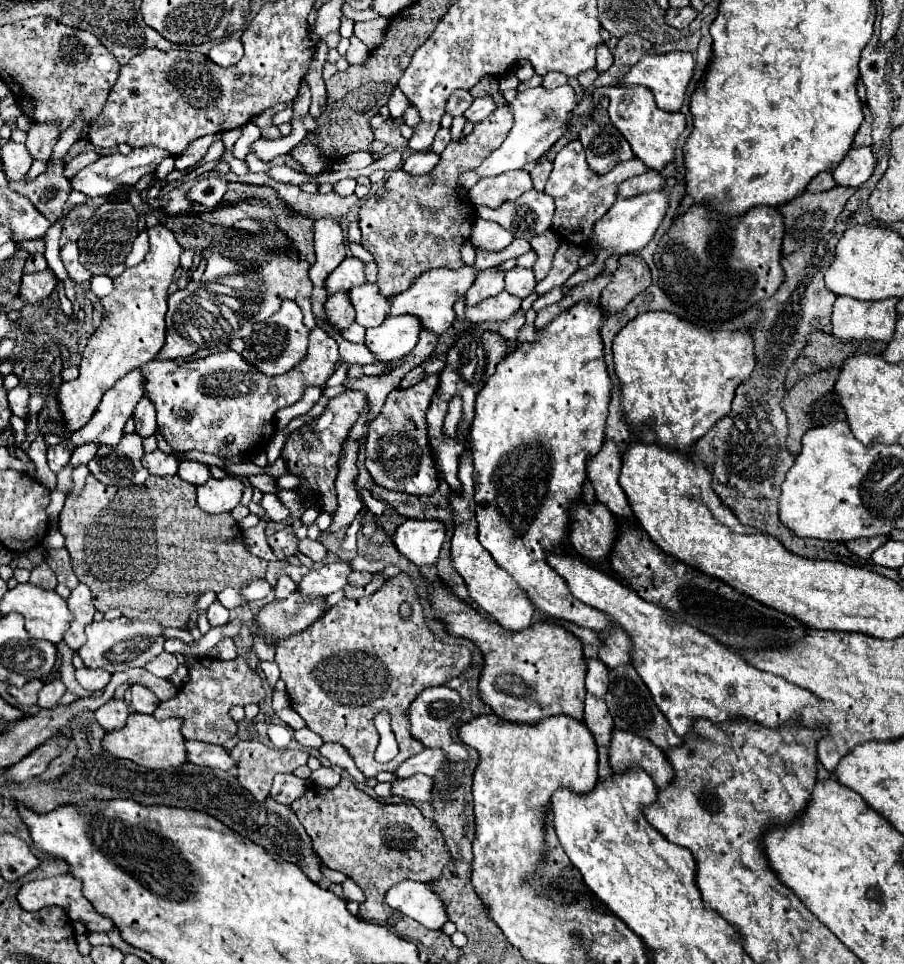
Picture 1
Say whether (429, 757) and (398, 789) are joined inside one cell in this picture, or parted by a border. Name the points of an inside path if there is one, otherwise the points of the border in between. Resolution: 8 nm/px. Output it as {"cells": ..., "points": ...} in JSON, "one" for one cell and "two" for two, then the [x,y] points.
{"cells":"two","points":[[399,779],[411,778],[414,777],[414,774],[419,773],[426,774],[426,776],[432,777]]}

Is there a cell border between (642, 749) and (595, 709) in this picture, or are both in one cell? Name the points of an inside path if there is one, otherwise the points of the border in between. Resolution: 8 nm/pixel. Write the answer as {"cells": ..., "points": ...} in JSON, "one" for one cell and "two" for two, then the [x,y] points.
{"cells":"two","points":[[613,773],[612,769],[610,768],[608,750],[610,749],[611,731],[615,727]]}

